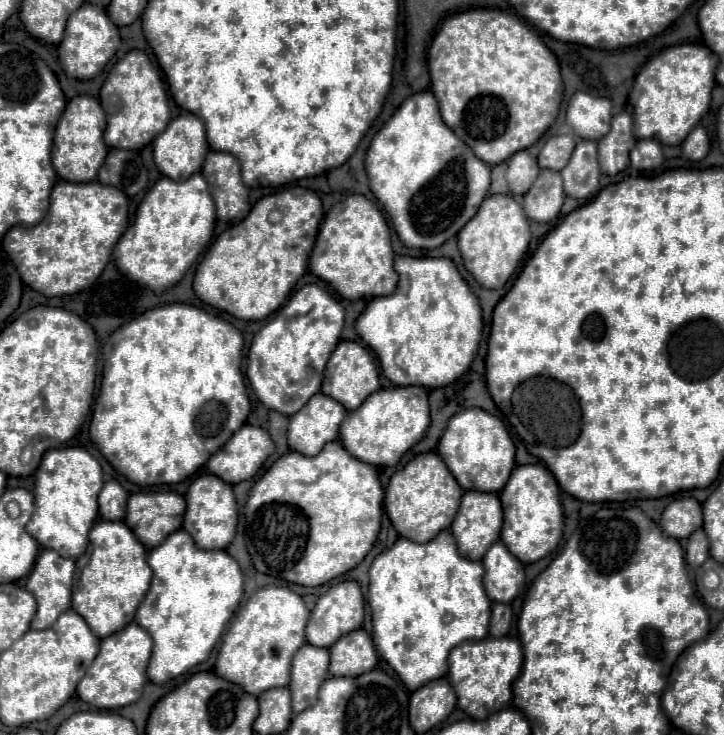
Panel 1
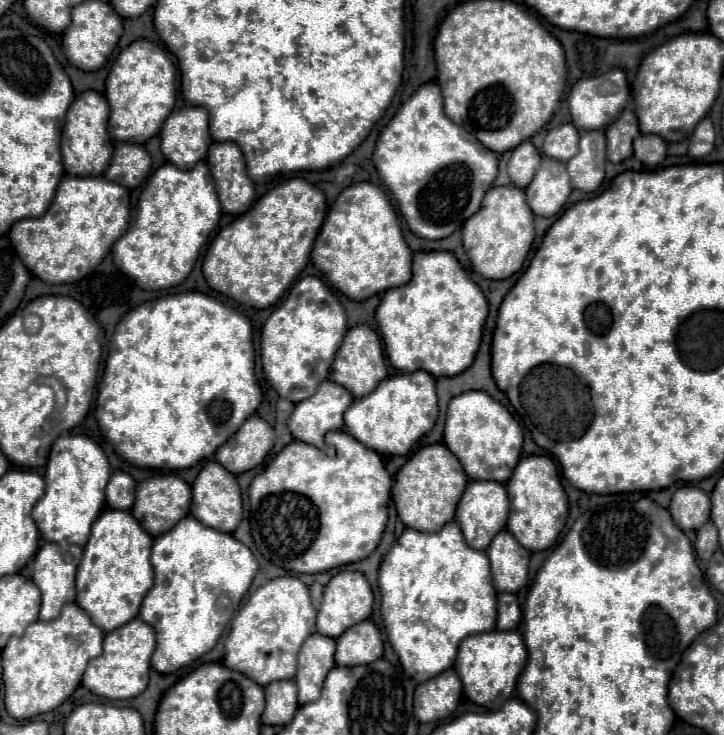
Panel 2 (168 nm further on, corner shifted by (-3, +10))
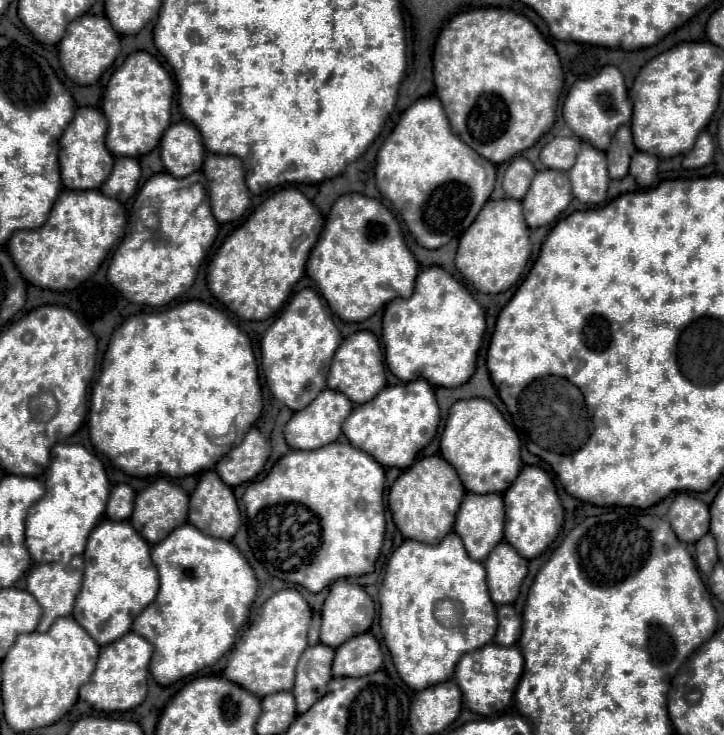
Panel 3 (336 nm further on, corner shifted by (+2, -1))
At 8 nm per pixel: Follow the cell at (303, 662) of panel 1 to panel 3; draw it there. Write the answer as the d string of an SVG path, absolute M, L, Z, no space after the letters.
M322 643L312 645L302 653L296 667L296 683L292 689L298 713L308 711L324 695L326 685L332 679L332 659L334 649Z

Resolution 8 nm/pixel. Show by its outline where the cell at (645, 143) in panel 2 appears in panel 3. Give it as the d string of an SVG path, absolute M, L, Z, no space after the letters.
M636 151L632 155L630 175L636 179L636 183L638 183L640 188L655 187L657 183L658 161L656 155L648 155L648 153L642 153L642 151Z

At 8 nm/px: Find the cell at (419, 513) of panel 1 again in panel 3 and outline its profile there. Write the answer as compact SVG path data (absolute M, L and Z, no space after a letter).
M440 455L422 457L412 467L402 471L388 493L388 507L392 511L394 523L406 539L436 545L454 527L456 511L462 503L466 489L460 483L456 469Z

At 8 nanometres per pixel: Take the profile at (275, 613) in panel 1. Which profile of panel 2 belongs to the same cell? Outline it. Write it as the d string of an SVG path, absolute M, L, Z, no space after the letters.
M281 576L257 588L237 616L225 640L225 666L233 668L259 686L273 680L291 680L297 672L297 652L309 634L315 632L315 608L309 588L297 576Z

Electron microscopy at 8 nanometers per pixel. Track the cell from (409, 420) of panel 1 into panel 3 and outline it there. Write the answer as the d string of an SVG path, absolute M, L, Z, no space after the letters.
M416 379L412 383L384 387L376 399L354 407L342 425L342 433L354 447L372 455L380 465L408 469L414 463L418 451L434 439L438 421L440 409L432 385L424 379Z

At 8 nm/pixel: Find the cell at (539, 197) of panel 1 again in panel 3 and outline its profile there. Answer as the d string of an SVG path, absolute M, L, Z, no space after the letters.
M544 169L532 179L532 185L522 199L524 217L530 229L550 225L572 201L570 179L564 171Z

